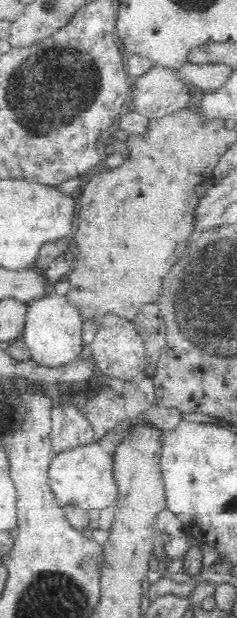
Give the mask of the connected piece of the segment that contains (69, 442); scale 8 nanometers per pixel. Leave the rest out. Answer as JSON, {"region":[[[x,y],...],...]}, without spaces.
{"region":[[[58,404],[51,409],[49,440],[53,454],[94,441],[92,425],[83,416],[79,404]]]}

